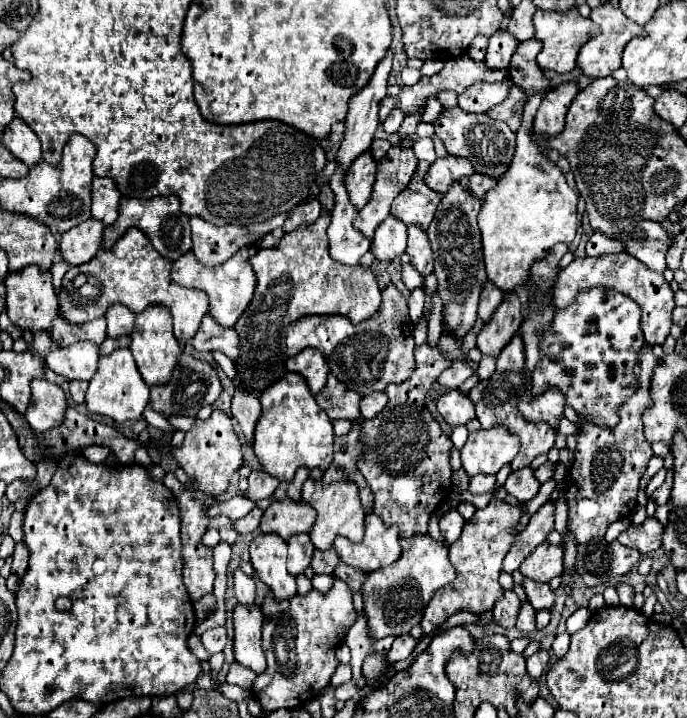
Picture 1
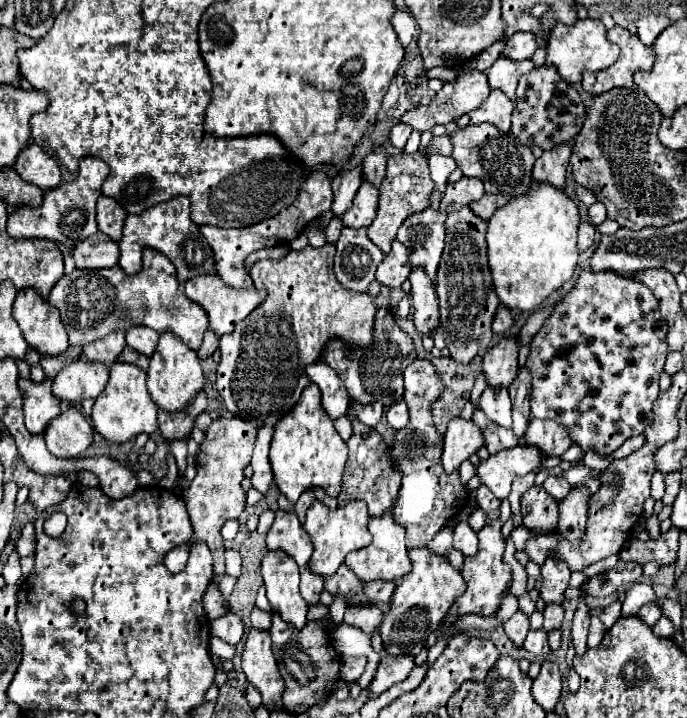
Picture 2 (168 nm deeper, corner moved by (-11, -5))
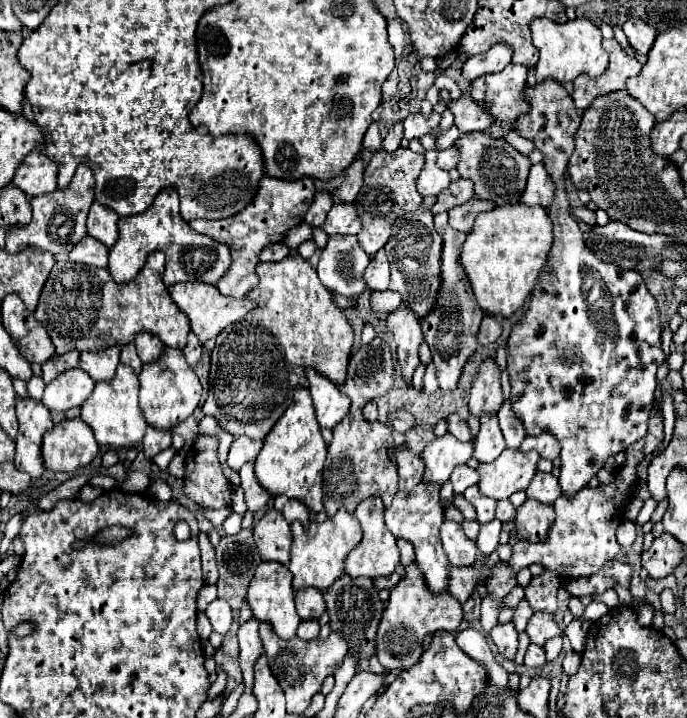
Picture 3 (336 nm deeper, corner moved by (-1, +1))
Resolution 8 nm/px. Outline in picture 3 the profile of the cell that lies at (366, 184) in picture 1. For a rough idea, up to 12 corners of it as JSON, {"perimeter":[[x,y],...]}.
{"perimeter":[[336,202],[322,230],[332,234],[358,234],[362,222],[354,204]]}

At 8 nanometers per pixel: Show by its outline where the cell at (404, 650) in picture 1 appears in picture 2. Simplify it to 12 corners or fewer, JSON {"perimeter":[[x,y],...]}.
{"perimeter":[[382,654],[372,698],[406,680],[414,656]]}

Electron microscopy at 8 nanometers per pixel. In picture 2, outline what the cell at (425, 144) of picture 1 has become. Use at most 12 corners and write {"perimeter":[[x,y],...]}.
{"perimeter":[[430,154],[428,166],[438,188],[448,184],[456,162],[450,156]]}

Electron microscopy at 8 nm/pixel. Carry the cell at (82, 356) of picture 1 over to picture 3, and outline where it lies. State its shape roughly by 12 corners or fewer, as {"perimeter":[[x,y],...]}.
{"perimeter":[[66,370],[46,386],[42,404],[54,412],[82,406],[94,380]]}

